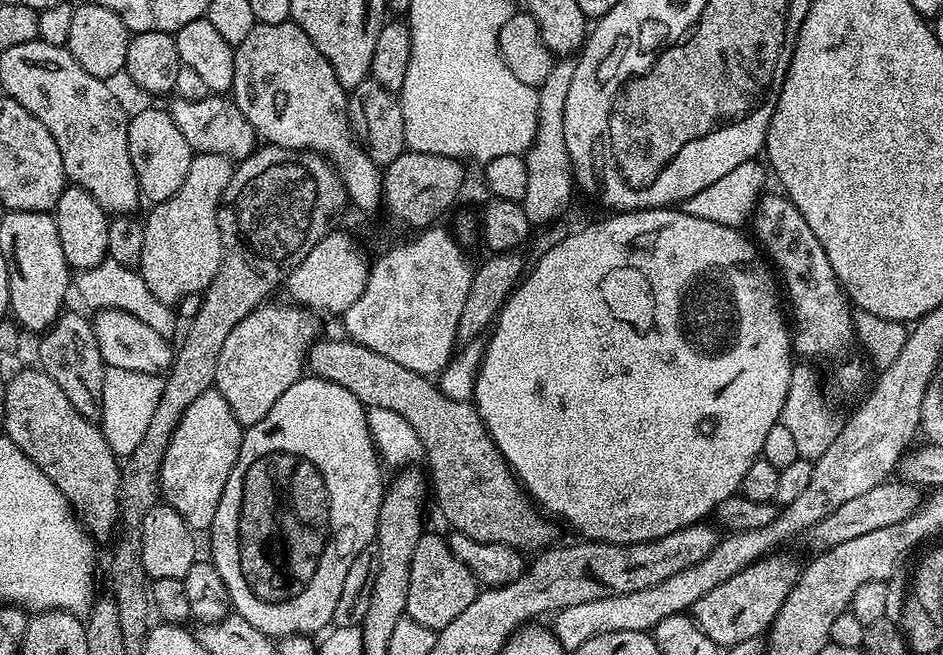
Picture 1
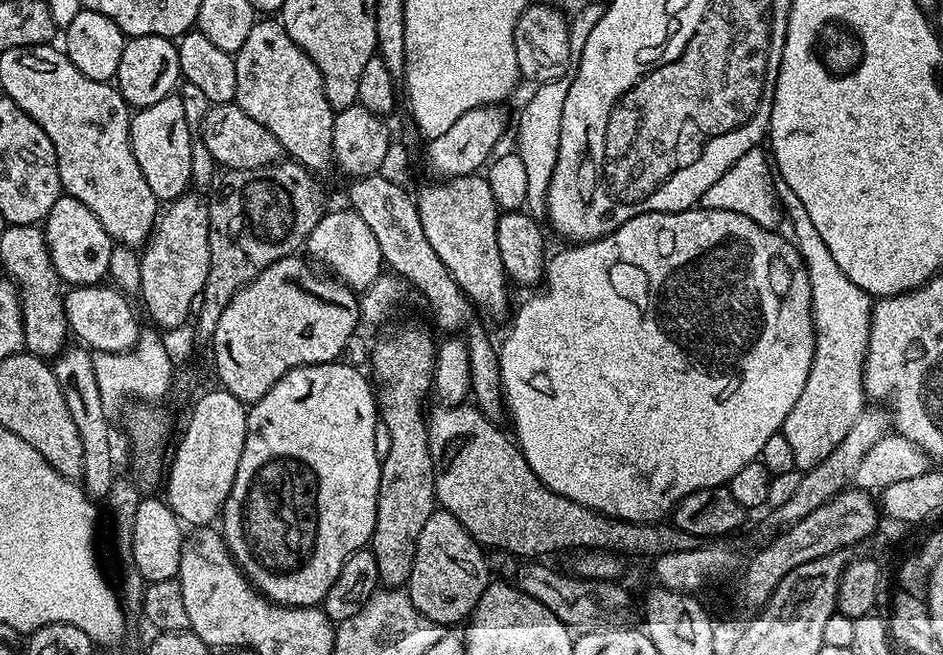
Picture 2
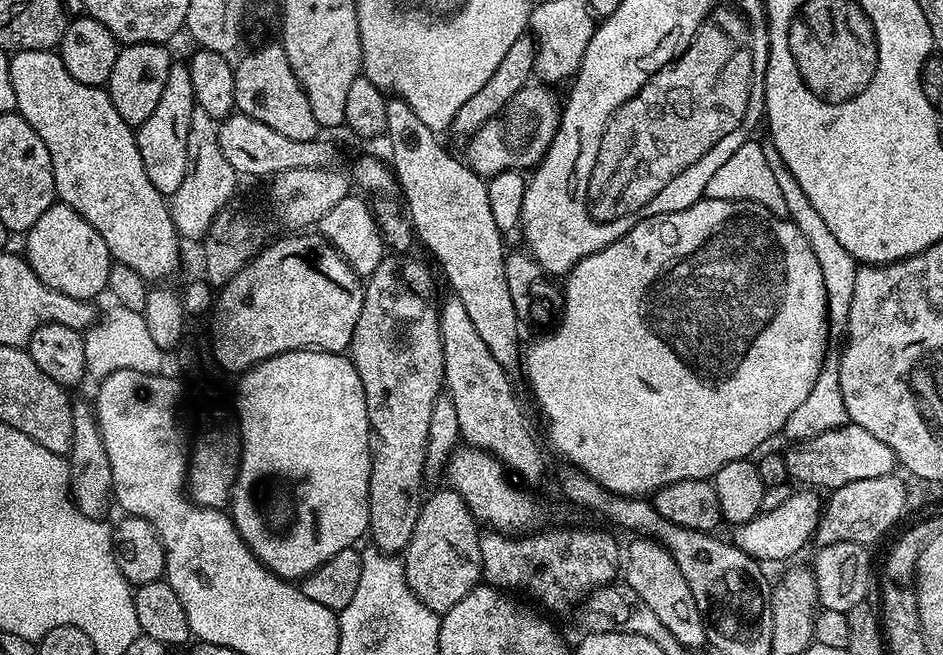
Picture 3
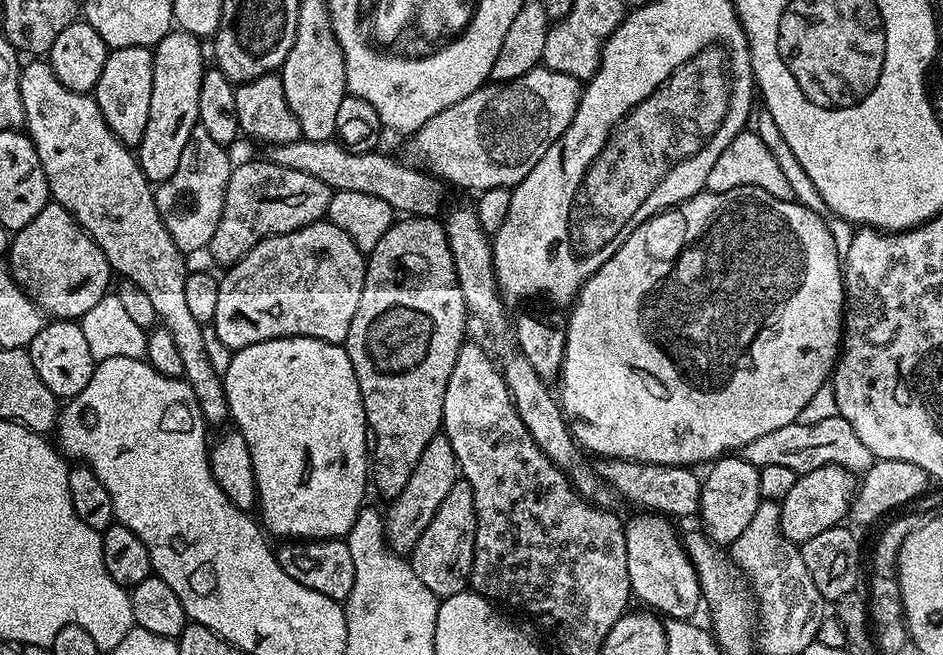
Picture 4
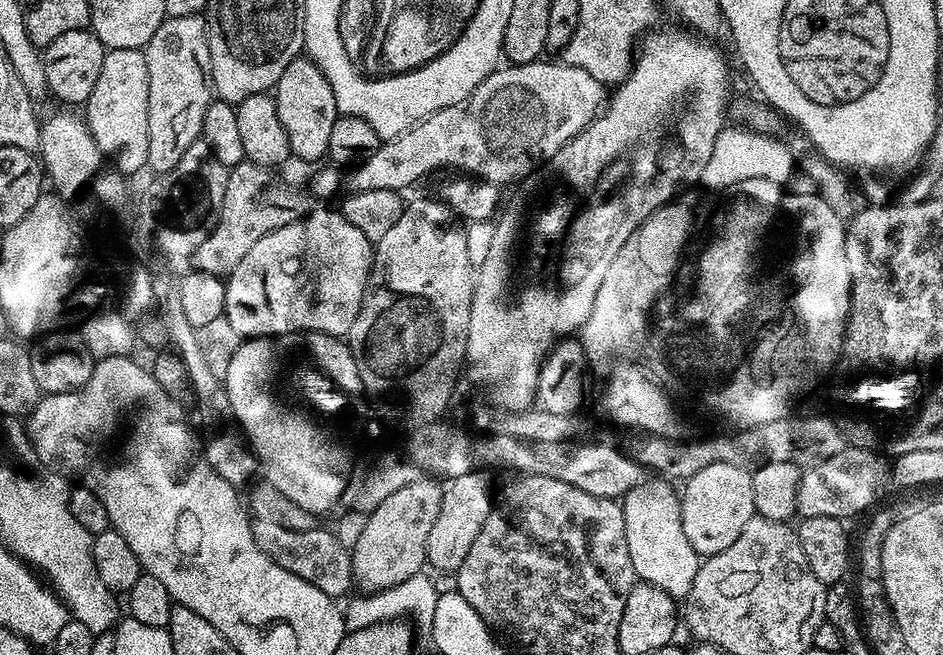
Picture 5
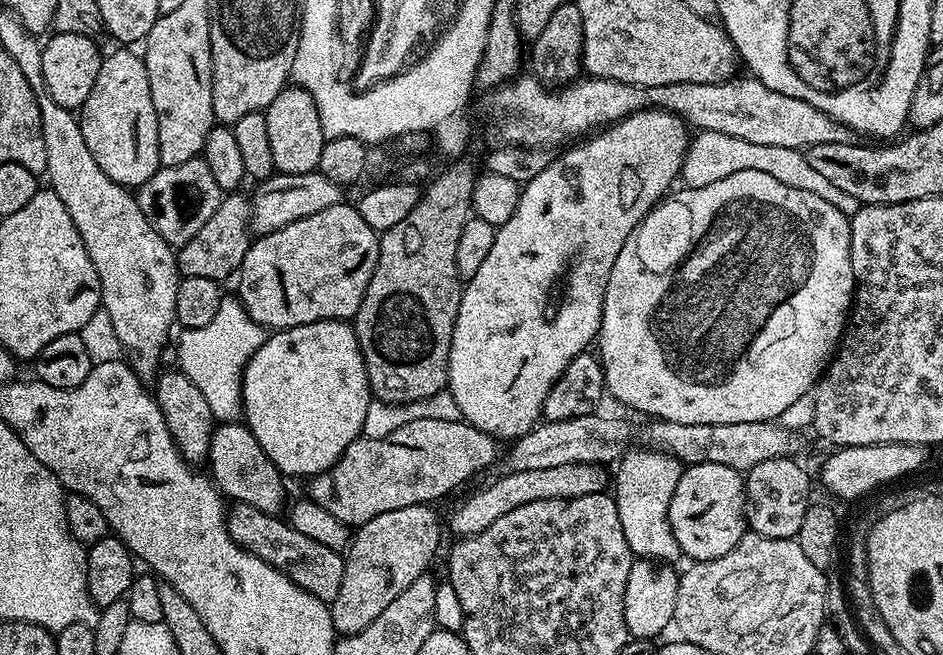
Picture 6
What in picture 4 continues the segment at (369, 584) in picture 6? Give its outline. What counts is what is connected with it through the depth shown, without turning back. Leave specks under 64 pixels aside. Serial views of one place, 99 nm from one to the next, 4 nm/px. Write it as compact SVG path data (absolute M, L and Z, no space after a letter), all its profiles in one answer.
M439 432L426 444L426 449L414 468L414 473L410 474L409 481L402 488L402 493L389 503L388 512L385 511L385 540L394 552L411 553L418 538L422 536L422 531L426 530L430 519L434 518L434 514L438 512L442 499L446 498L453 486L458 483L459 478L459 468L454 458L453 446L450 445L449 439Z

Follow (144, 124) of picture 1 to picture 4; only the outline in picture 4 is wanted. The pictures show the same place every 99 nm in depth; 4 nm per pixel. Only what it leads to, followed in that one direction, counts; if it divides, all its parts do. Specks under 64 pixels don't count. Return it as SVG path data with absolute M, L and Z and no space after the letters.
M173 30L154 46L154 91L150 94L150 122L146 122L146 134L142 134L142 142L138 146L140 169L153 186L166 182L174 170L178 170L182 150L200 123L198 98L202 94L202 78L206 71L200 44L201 41L189 32Z

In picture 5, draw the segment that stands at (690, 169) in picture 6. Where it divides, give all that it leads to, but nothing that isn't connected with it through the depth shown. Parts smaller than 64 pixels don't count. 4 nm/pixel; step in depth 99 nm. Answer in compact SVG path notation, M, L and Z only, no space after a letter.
M725 126L718 138L714 138L714 150L711 151L699 178L699 183L708 187L705 189L723 190L738 182L746 182L746 178L766 178L766 182L790 185L793 192L805 191L806 184L803 179L788 184L795 178L796 172L798 176L798 160L792 157L791 150L782 141L775 140L775 135L772 134L754 132L747 126L739 127Z

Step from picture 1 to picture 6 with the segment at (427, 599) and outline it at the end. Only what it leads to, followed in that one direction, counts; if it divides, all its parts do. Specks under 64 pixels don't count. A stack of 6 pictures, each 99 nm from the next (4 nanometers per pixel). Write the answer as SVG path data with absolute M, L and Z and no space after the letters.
M567 464L566 466L550 466L550 470L518 470L500 474L497 480L481 486L472 492L452 512L446 524L452 527L453 537L471 538L478 535L490 522L502 518L502 514L510 514L518 506L526 506L526 502L542 502L554 498L582 498L586 494L605 491L610 484L608 476L599 464Z

